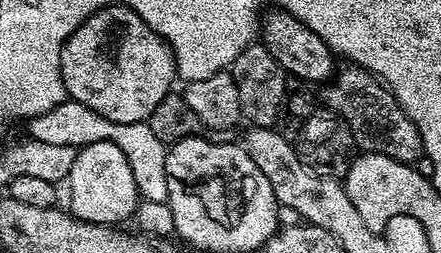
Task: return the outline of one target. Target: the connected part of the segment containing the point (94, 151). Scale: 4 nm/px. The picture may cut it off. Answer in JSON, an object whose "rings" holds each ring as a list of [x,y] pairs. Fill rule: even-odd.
{"rings":[[[111,142],[87,144],[78,149],[77,155],[75,156],[75,164],[71,164],[71,172],[67,179],[68,186],[69,203],[67,203],[67,206],[73,217],[79,220],[94,222],[95,224],[111,226],[124,223],[121,222],[124,218],[129,220],[134,217],[139,203],[139,195],[133,170],[127,162],[127,157],[123,154],[122,149]]]}

